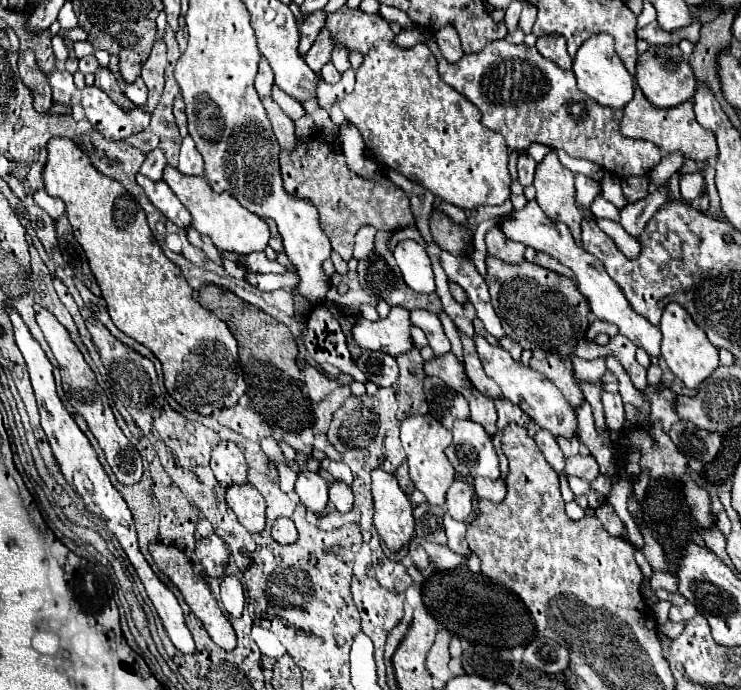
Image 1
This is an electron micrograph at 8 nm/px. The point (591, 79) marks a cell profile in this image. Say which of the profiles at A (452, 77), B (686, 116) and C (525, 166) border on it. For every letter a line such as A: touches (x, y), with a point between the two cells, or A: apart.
A: touches (589, 95)
B: touches (631, 98)
C: apart

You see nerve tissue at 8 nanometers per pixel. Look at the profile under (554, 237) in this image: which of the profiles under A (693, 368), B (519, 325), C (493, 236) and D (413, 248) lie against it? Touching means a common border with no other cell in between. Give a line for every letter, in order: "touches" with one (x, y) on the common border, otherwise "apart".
A: touches (661, 339)
B: touches (583, 295)
C: touches (509, 238)
D: apart

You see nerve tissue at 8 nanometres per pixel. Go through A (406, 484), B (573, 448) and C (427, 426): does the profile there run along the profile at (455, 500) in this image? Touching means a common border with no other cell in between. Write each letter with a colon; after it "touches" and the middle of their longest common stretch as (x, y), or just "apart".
A: apart
B: apart
C: touches (447, 490)

